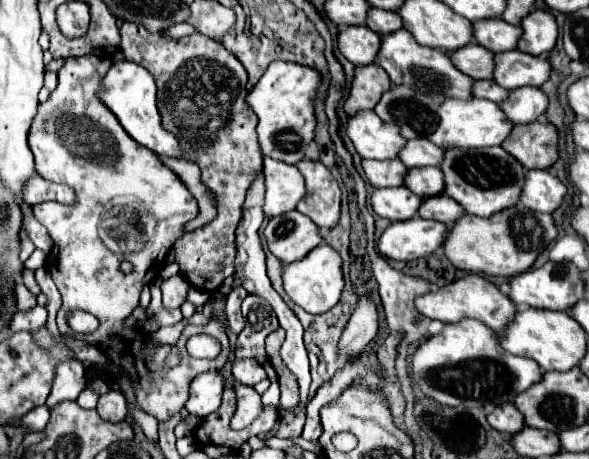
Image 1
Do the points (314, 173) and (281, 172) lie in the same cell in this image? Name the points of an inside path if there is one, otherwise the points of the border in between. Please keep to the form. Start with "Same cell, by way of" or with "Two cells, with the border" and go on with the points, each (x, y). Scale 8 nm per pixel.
Two cells, with the border (295, 164), (295, 167), (297, 167), (297, 169), (301, 172), (301, 175), (303, 175), (304, 177), (306, 187), (305, 196), (297, 203), (296, 210)

